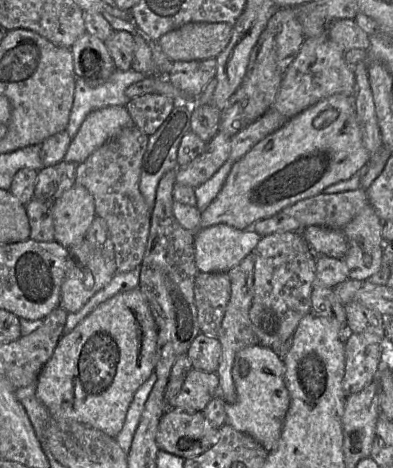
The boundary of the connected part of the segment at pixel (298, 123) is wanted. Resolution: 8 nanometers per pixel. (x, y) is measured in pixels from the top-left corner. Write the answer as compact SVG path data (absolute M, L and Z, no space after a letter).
M355 95L326 97L289 119L233 163L222 189L201 212L201 228L226 224L246 230L258 220L352 178L369 160L357 122Z

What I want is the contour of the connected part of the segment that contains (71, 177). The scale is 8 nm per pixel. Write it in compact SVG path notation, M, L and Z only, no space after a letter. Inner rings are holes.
M62 161L37 171L34 199L55 201L75 185L77 164Z

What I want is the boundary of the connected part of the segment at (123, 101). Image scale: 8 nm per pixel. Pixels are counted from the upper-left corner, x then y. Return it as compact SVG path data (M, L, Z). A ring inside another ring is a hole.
M116 69L100 86L90 87L81 78L76 77L73 104L69 116L67 133L72 139L81 124L94 110L107 106L125 106L130 98L126 89L147 78L143 73L133 69L126 71Z

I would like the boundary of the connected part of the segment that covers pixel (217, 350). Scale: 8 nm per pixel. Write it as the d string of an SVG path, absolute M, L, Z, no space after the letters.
M200 333L191 343L186 355L194 369L217 373L222 346L217 338Z

